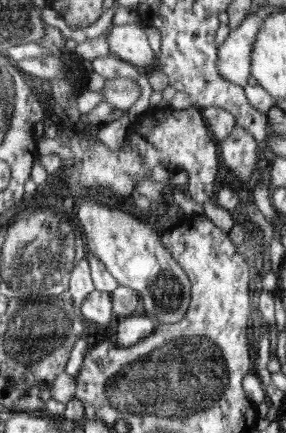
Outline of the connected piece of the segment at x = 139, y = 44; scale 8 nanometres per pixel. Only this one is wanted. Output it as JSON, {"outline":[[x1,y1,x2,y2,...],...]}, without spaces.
{"outline":[[113,25,108,32,108,43,112,55,146,71,158,66,155,50,147,40,143,25]]}

